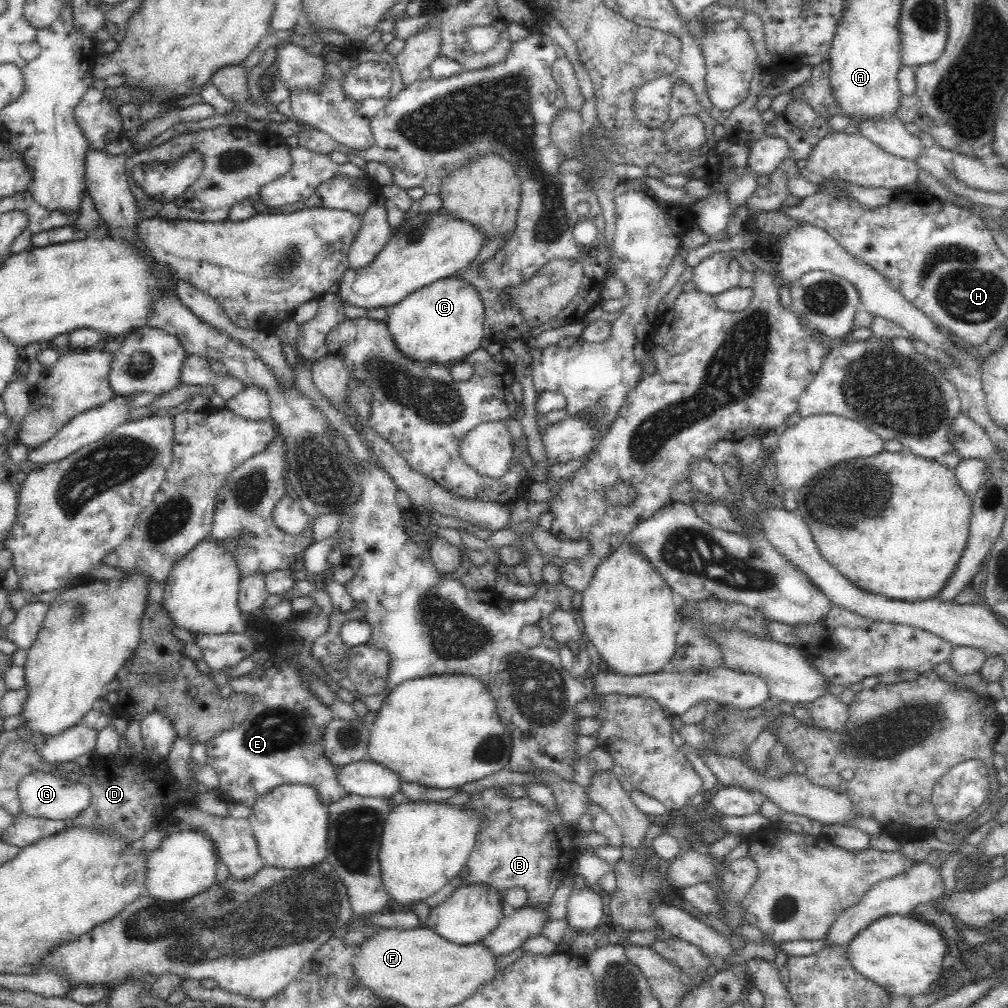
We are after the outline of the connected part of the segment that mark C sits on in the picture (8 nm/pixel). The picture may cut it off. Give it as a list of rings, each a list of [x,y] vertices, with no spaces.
[[[457,274],[436,280],[428,286],[420,287],[416,292],[408,294],[406,298],[390,308],[390,314],[386,321],[396,346],[408,358],[413,358],[418,362],[425,360],[436,364],[458,363],[468,352],[480,347],[480,342],[484,337],[485,306],[476,288]]]

